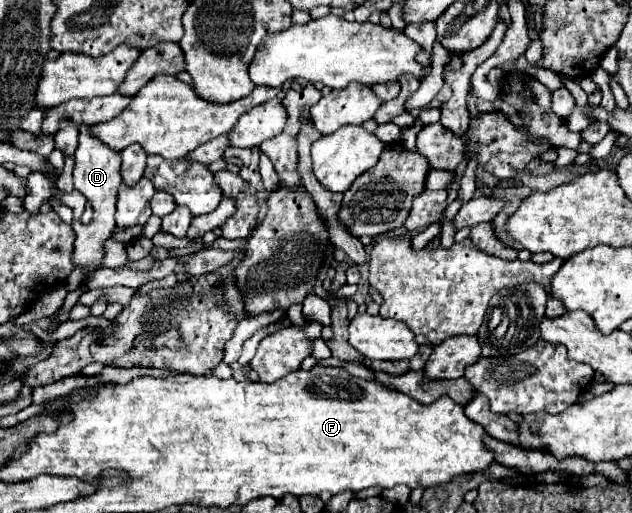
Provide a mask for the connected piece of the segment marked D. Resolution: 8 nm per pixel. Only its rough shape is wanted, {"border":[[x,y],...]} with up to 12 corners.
{"border":[[80,130],[74,188],[94,208],[72,220],[80,286],[102,268],[112,238],[120,154]]}

